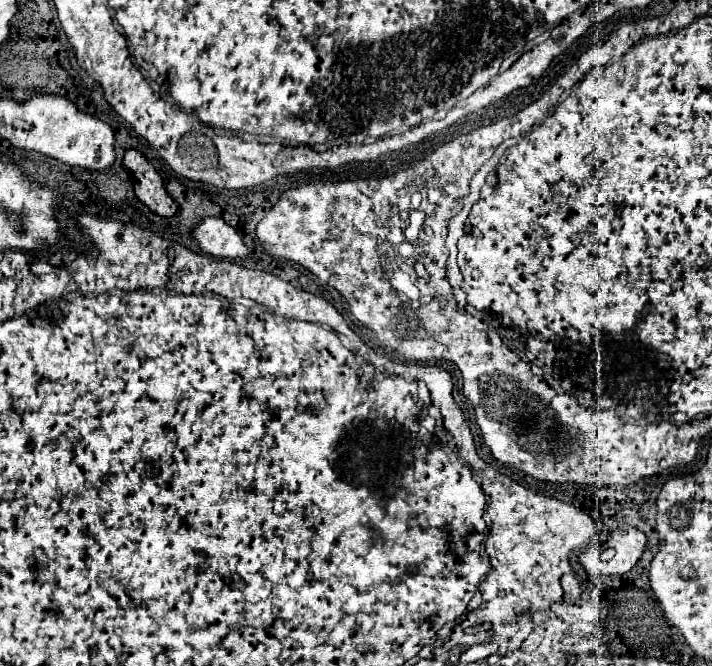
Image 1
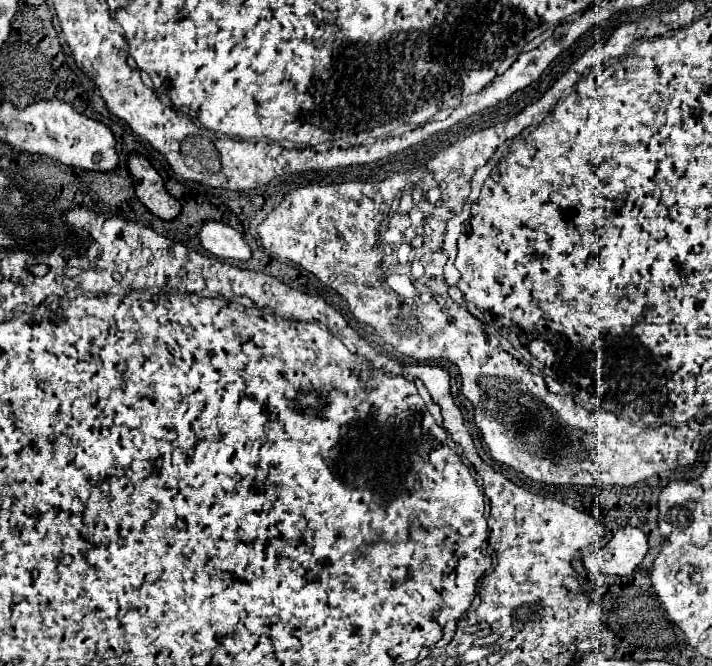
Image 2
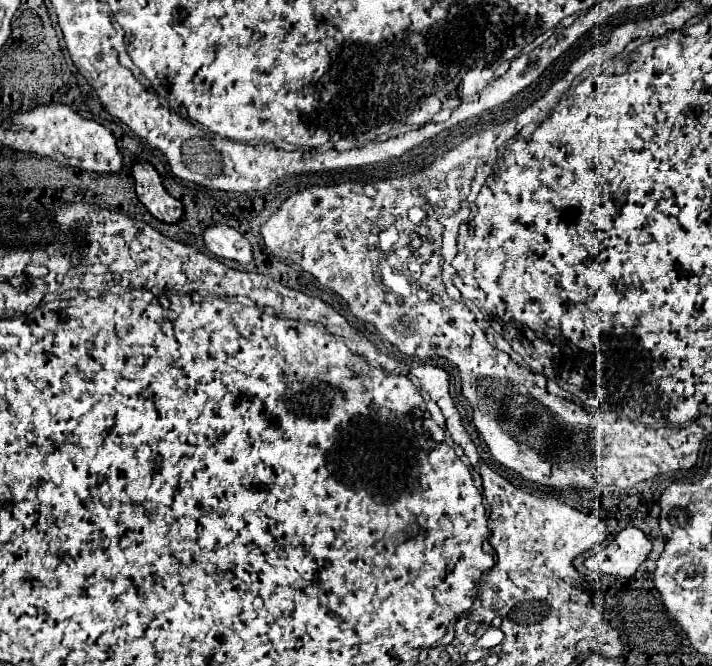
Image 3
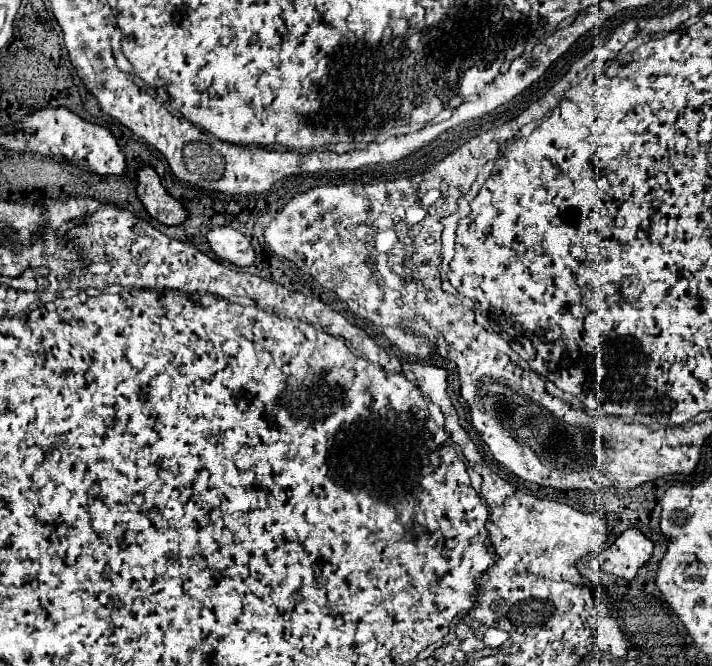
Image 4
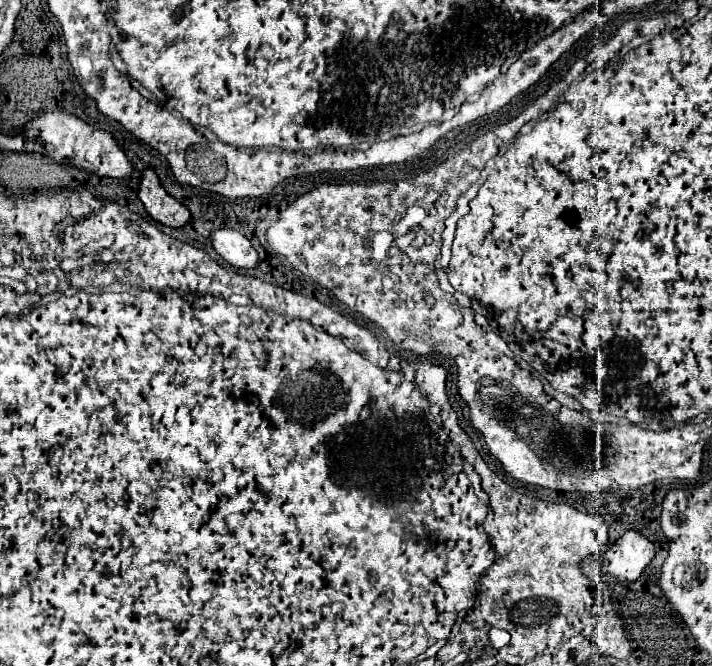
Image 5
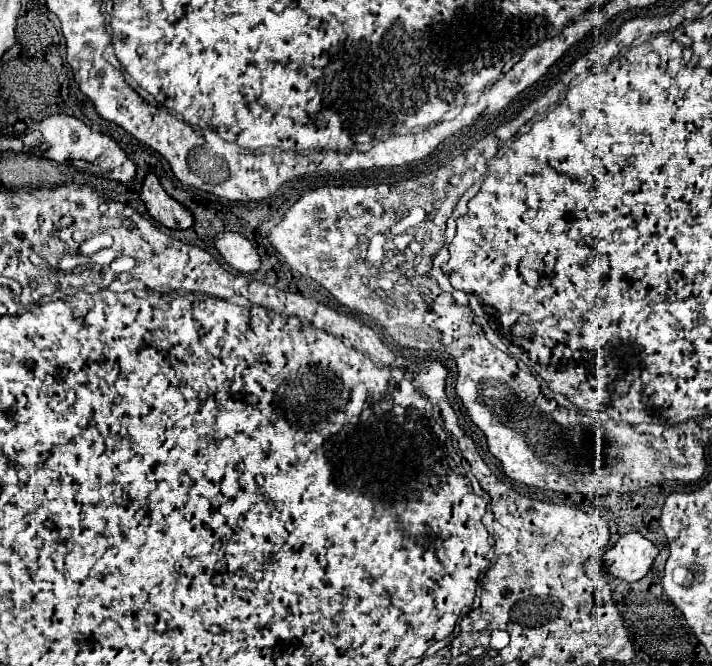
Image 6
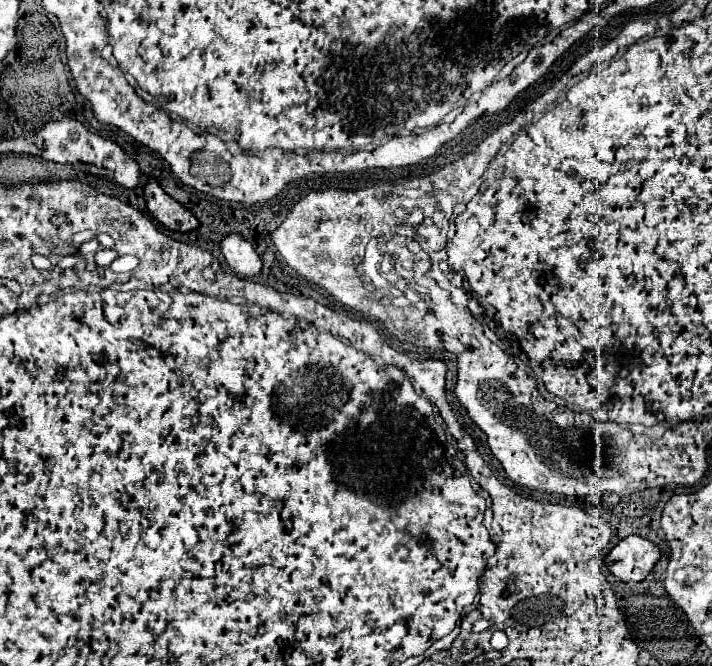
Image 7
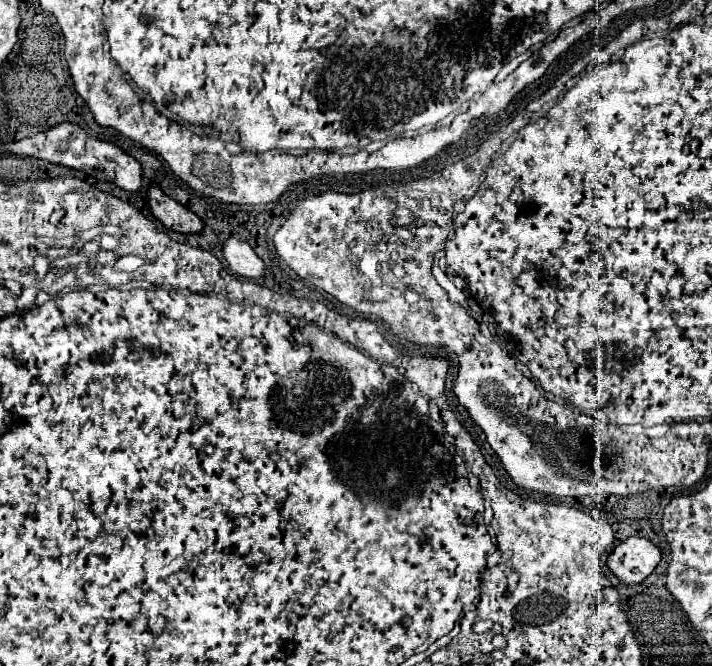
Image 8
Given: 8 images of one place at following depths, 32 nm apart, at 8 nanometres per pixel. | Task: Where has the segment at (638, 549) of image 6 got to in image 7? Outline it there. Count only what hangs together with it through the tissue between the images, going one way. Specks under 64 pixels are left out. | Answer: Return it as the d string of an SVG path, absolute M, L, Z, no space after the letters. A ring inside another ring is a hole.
M628 536L606 556L606 566L622 582L642 582L652 572L660 556L660 550L650 540Z

